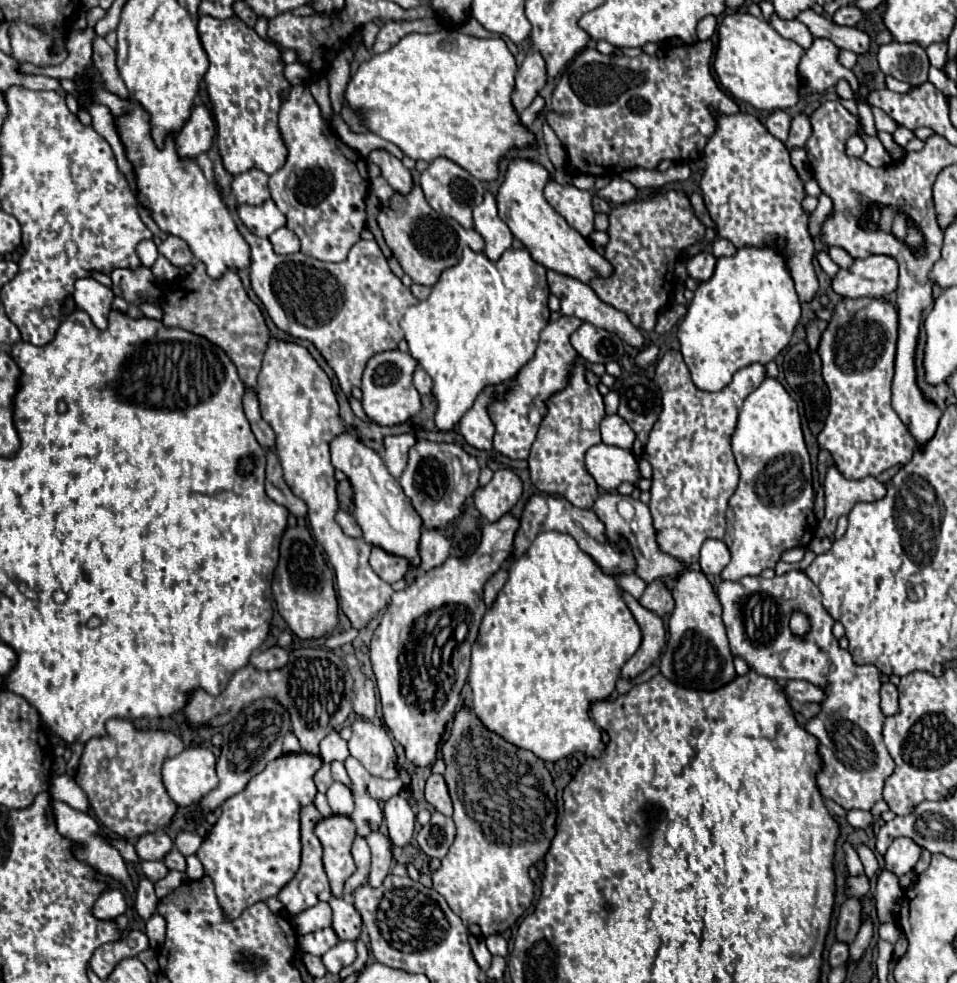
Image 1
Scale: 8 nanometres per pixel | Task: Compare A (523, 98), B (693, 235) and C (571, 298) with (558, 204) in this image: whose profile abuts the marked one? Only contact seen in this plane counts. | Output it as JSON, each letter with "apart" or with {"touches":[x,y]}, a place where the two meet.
{"A":"apart","B":{"touches":[592,203]},"C":"apart"}

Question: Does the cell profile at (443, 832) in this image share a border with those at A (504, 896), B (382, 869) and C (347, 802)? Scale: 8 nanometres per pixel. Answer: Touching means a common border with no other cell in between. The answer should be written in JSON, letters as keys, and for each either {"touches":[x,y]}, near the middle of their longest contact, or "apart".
{"A":{"touches":[454,837]},"B":"apart","C":"apart"}

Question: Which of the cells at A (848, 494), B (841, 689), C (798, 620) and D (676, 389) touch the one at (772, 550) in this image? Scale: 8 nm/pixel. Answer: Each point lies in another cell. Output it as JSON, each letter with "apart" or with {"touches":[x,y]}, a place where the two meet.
{"A":{"touches":[816,528]},"B":{"touches":[740,577]},"C":"apart","D":{"touches":[735,458]}}

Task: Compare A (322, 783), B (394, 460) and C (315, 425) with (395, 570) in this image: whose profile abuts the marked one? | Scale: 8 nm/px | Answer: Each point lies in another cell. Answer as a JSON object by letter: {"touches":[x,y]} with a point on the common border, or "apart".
{"A":"apart","B":"apart","C":{"touches":[373,568]}}

